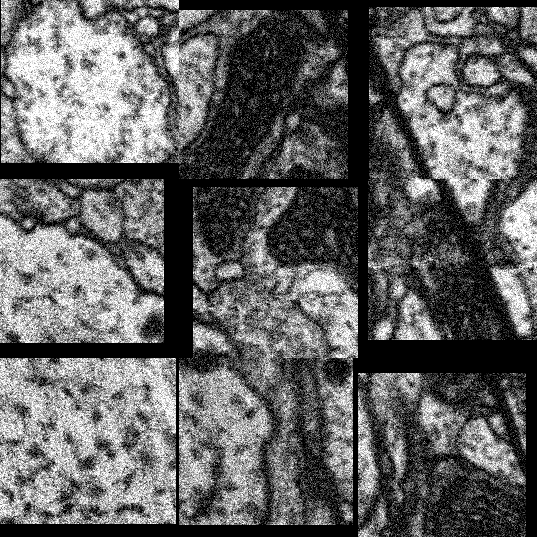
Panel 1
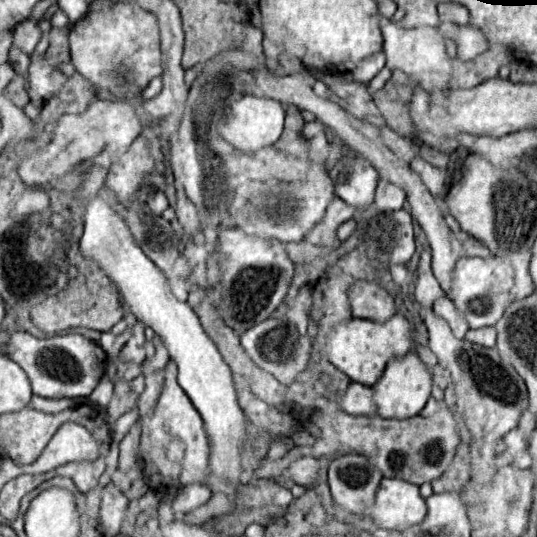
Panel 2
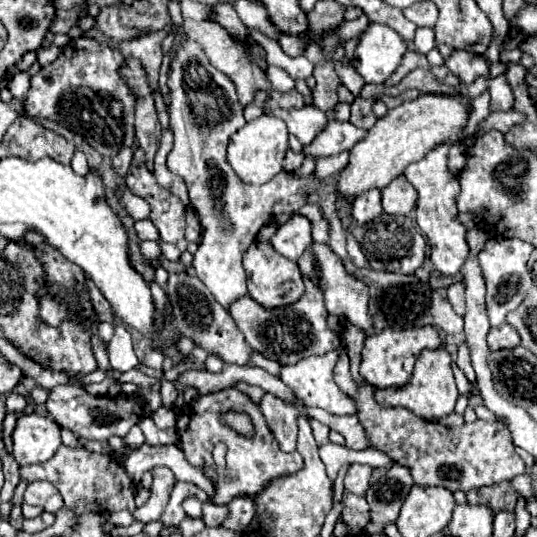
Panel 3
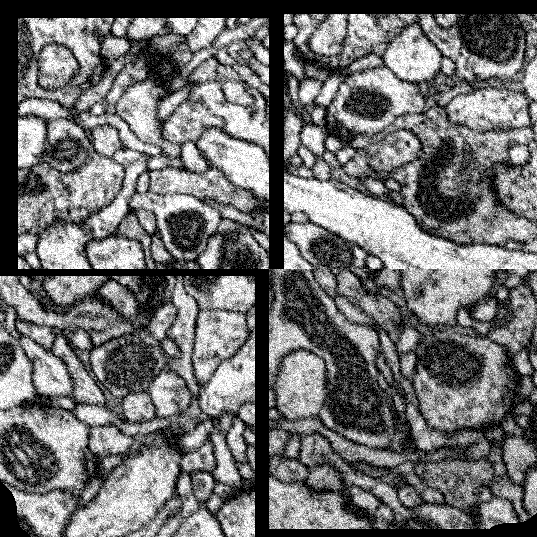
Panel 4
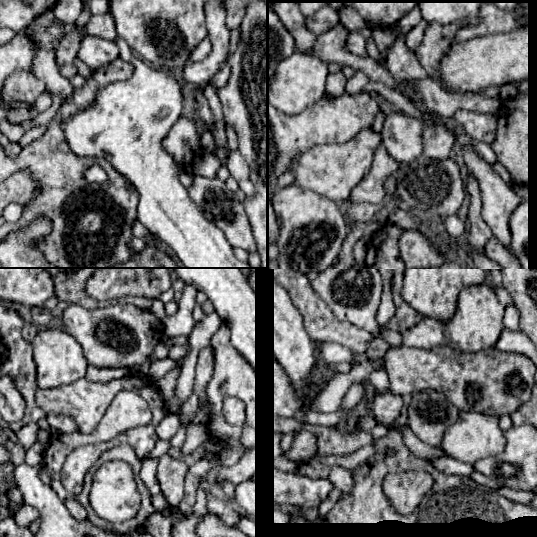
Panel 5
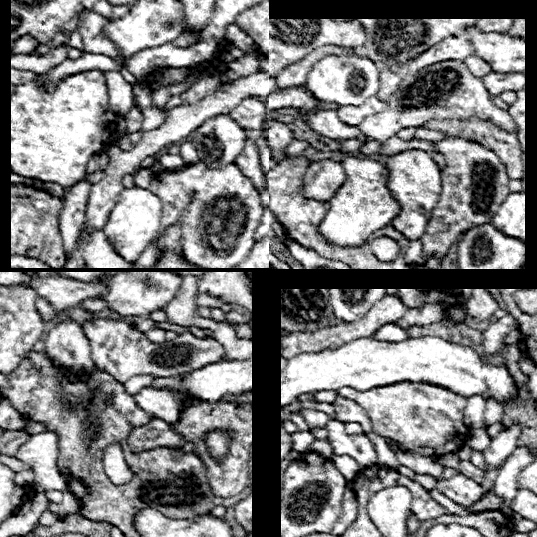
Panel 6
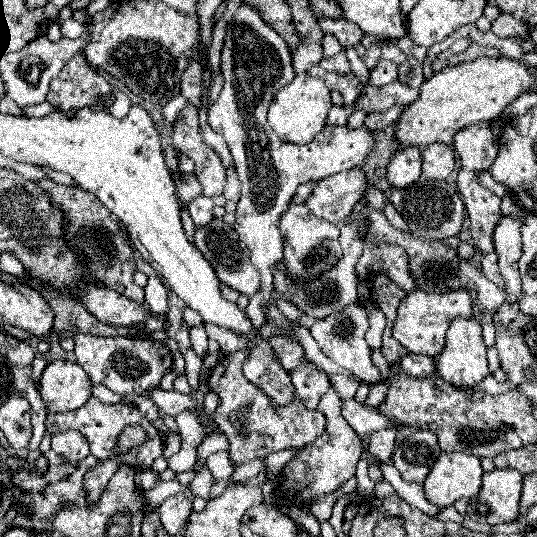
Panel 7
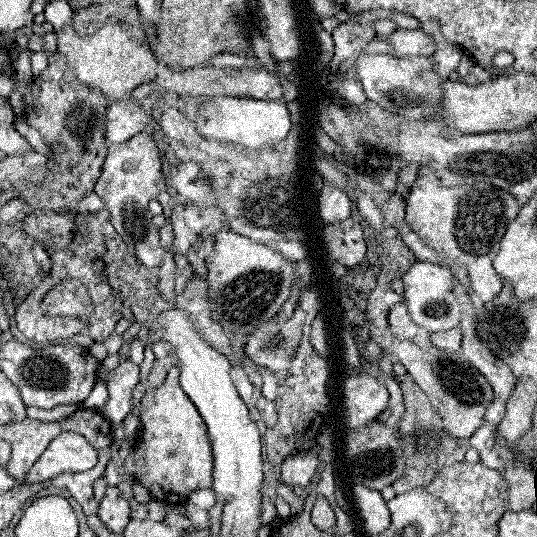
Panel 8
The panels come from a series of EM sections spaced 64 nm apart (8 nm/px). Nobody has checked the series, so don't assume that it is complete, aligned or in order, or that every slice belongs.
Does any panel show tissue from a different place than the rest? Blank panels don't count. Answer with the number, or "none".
1

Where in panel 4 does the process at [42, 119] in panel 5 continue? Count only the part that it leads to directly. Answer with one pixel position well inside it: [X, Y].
[515, 277]

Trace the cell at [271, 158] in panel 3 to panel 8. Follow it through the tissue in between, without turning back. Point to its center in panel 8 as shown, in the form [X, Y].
[252, 122]

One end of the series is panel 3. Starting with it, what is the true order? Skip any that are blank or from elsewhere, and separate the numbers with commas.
3, 7, 4, 5, 2, 6, 8

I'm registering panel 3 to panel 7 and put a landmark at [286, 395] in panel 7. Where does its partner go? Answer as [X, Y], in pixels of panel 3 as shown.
[256, 436]

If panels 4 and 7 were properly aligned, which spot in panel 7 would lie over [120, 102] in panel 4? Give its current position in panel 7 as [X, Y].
[348, 472]

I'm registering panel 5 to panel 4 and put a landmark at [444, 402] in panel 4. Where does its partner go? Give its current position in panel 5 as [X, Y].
[184, 3]

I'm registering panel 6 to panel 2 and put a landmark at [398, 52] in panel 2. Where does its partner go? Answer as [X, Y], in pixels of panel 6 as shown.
[114, 59]

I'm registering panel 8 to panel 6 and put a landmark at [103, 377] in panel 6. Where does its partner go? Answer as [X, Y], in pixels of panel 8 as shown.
[93, 172]

